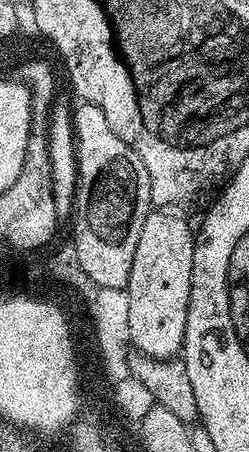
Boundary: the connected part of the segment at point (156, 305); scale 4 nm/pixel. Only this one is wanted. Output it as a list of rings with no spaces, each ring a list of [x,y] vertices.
[[[150,211],[147,219],[143,223],[143,231],[139,231],[139,243],[135,243],[135,255],[131,259],[131,275],[127,292],[129,302],[127,303],[127,327],[129,328],[128,344],[133,344],[132,348],[138,353],[154,357],[160,361],[167,361],[176,358],[182,352],[185,344],[185,332],[187,331],[187,311],[189,310],[189,300],[191,299],[191,287],[193,286],[193,260],[195,259],[195,229],[184,221],[184,216],[173,211]]]

